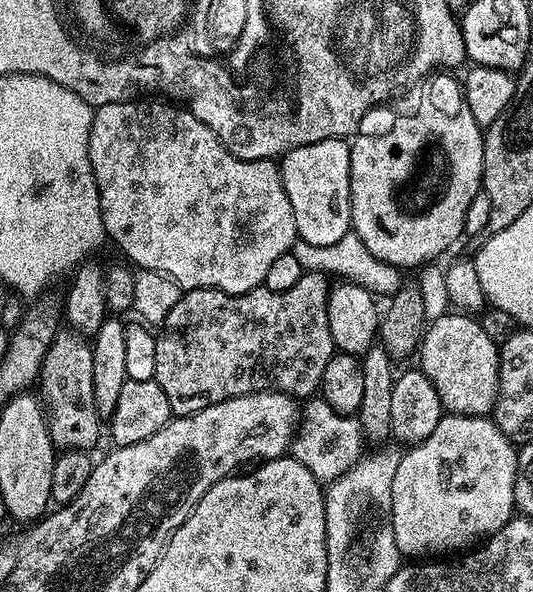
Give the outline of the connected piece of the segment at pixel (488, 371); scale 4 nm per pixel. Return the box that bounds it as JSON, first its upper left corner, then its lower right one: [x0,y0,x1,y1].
[419,314,499,416]

